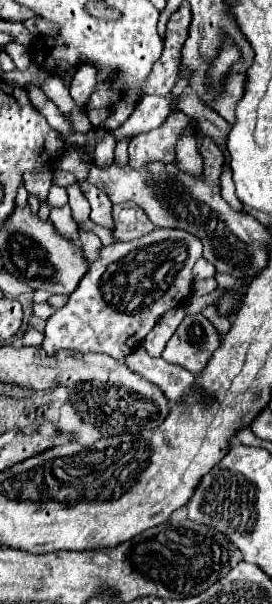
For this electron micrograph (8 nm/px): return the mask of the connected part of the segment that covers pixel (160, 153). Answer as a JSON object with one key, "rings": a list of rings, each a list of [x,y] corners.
{"rings":[[[173,110],[159,128],[143,136],[135,136],[129,144],[129,166],[141,168],[149,162],[173,162],[173,146],[185,124],[187,116],[181,110]]]}

